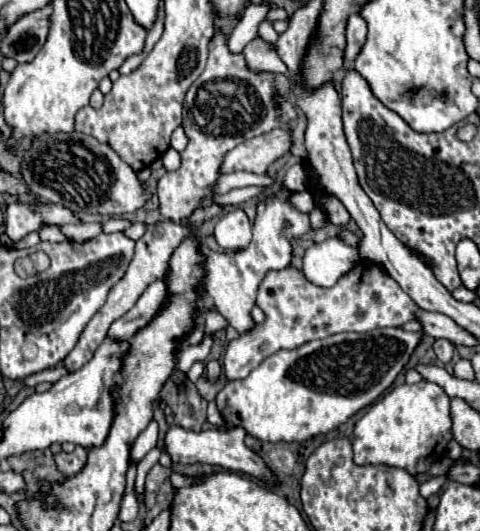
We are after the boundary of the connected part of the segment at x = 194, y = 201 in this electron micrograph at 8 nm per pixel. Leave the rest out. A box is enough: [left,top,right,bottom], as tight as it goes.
[158,33,298,221]

